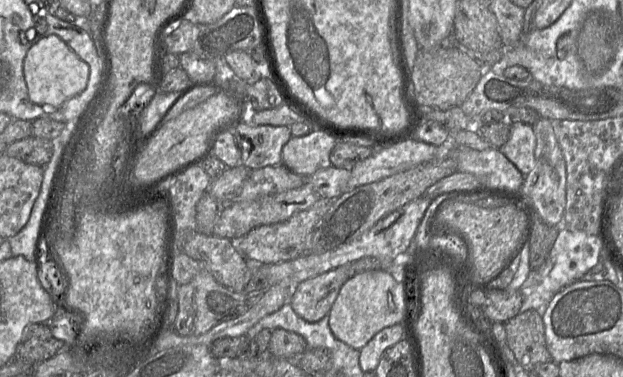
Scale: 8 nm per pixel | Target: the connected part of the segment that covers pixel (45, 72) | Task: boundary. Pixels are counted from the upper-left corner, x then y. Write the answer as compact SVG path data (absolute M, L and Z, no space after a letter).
M49 35L34 44L24 59L24 78L29 99L37 104L59 107L87 86L89 66L61 38Z

